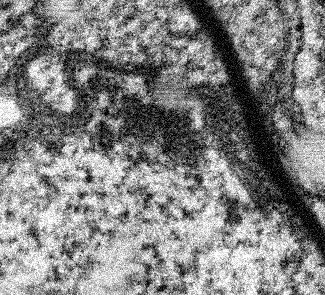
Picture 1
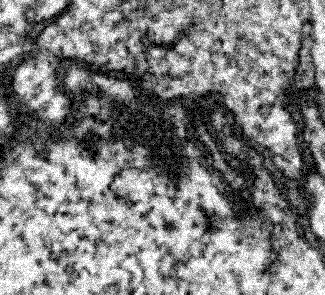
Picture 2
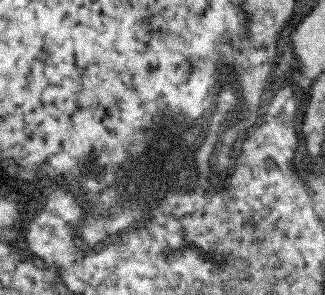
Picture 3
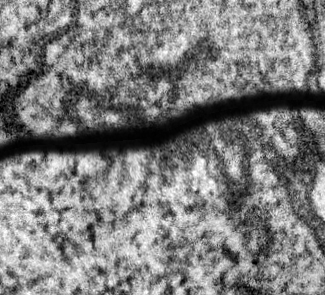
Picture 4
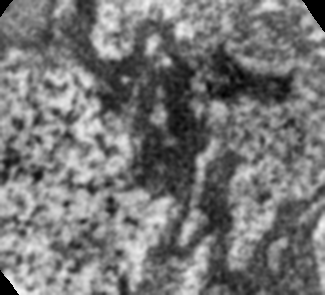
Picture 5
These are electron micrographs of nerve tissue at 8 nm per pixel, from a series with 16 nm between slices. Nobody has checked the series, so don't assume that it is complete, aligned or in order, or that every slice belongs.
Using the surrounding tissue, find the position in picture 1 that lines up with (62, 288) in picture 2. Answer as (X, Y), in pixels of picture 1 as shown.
(74, 282)

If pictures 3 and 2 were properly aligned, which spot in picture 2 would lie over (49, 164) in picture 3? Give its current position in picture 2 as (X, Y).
(49, 154)

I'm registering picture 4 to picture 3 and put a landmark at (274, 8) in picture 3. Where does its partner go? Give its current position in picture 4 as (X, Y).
(297, 241)

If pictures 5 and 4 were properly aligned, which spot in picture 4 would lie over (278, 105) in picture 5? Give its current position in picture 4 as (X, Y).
(219, 62)

